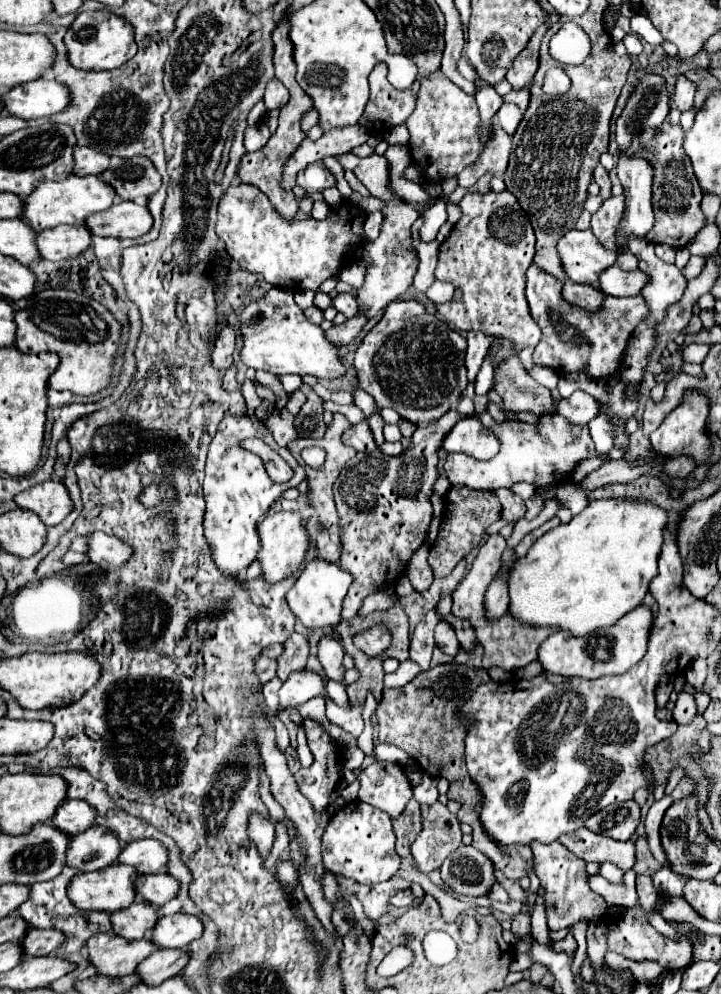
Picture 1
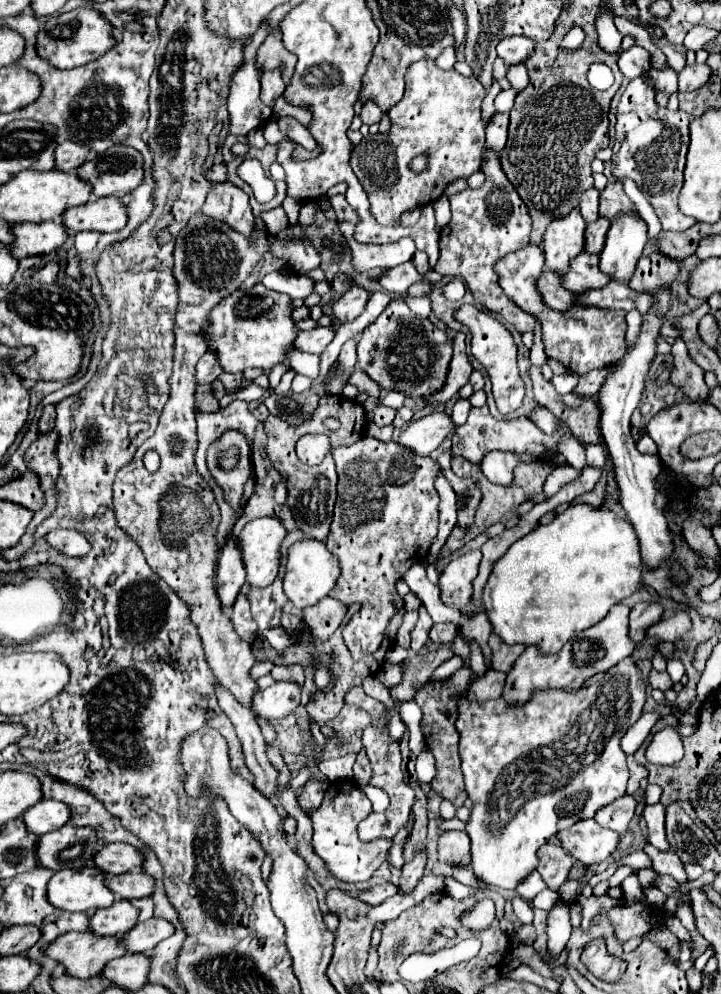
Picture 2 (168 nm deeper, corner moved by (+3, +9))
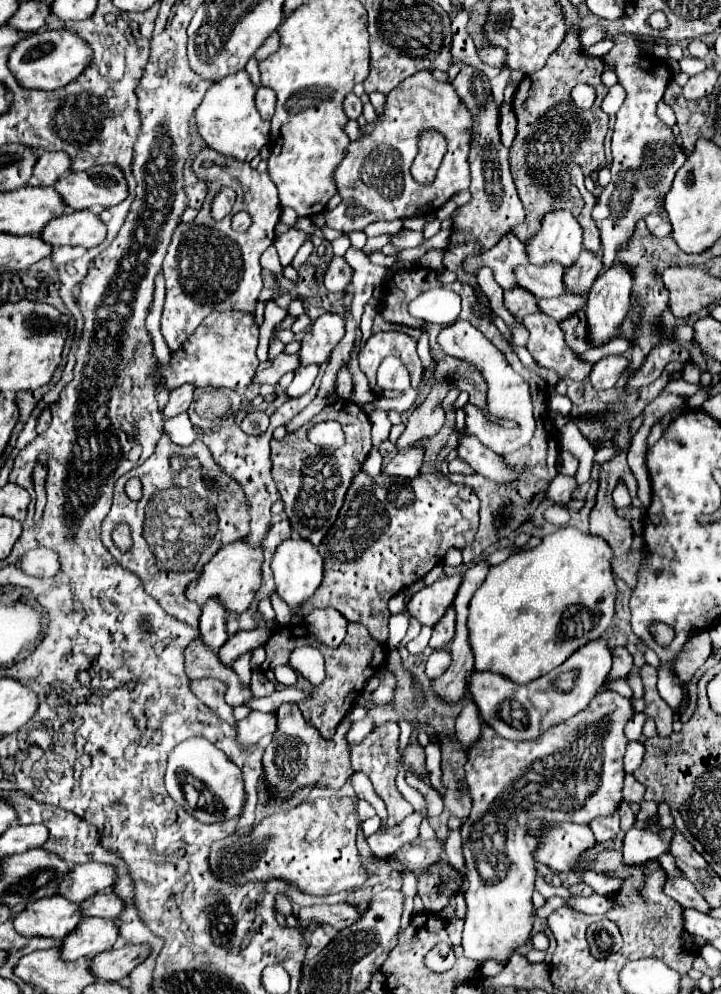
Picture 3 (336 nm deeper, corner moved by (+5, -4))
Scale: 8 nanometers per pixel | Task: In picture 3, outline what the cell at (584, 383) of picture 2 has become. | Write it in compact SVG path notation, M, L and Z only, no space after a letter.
M609 355L597 361L591 369L591 385L595 389L611 389L615 387L617 379L623 375L623 371L629 367L627 355Z

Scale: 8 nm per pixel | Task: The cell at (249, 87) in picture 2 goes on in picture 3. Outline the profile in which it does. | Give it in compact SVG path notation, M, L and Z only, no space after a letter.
M245 71L229 75L207 89L203 101L195 109L197 133L207 147L239 161L251 161L259 155L261 147L269 141L269 123L261 121L261 115L255 109L255 91L257 87L251 83Z

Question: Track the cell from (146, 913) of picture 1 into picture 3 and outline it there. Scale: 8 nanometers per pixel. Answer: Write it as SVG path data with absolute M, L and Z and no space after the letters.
M85 917L73 933L63 939L61 959L75 961L79 957L93 957L107 951L117 941L119 929L115 921L103 921L99 917Z

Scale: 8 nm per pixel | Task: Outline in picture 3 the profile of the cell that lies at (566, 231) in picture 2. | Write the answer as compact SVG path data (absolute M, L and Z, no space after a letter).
M551 211L543 217L539 231L525 243L529 261L539 265L555 259L569 267L583 249L581 235L583 231L569 211Z

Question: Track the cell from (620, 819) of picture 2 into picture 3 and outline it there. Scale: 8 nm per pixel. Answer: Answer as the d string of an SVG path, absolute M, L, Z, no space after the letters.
M615 811L609 817L597 817L597 819L593 819L589 823L589 827L595 833L595 839L599 843L609 841L609 839L613 839L619 833L619 813Z

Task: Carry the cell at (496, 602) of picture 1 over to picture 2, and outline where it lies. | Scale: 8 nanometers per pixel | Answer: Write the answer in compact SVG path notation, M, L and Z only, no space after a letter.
M477 614L475 618L469 620L462 620L460 622L463 626L463 634L465 638L473 638L481 644L481 649L485 660L489 663L492 660L492 651L487 646L489 634L491 634L491 622L487 620L487 614Z

